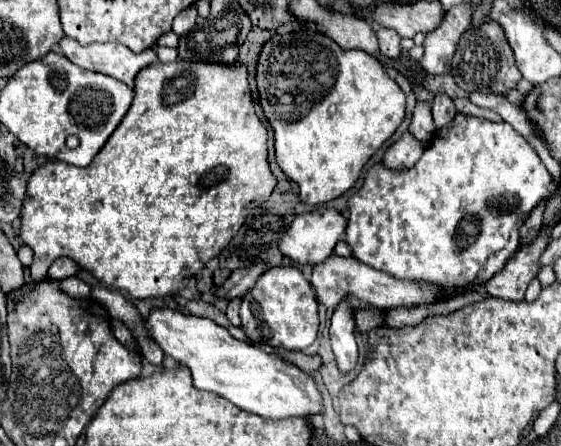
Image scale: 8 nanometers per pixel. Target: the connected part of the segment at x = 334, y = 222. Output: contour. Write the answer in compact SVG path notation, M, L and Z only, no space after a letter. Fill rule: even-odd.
M317 208L317 210L311 210L307 214L295 216L289 230L283 234L283 238L279 240L277 246L279 246L279 250L285 258L289 258L297 264L319 264L319 262L323 262L325 258L329 258L333 254L335 244L345 234L345 226L347 226L347 220L337 210Z

